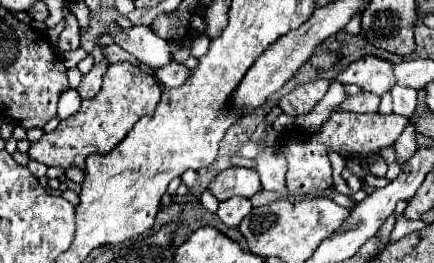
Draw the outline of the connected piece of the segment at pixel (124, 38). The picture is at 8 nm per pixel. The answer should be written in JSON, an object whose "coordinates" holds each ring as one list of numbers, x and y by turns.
{"coordinates":[[116,22,104,24,104,34,112,36,112,40,130,52,134,58,138,58,142,64,150,68,160,68,170,62,170,50,168,42,160,36,156,36,150,26,130,26,122,28]]}

